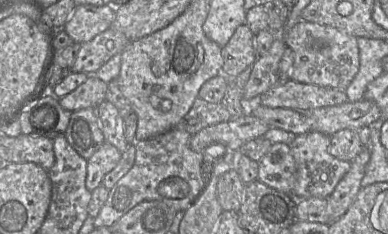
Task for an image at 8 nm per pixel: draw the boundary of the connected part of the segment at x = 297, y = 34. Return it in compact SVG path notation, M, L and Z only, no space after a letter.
M301 20L285 30L285 44L294 52L290 80L345 90L360 66L357 37L334 27Z

